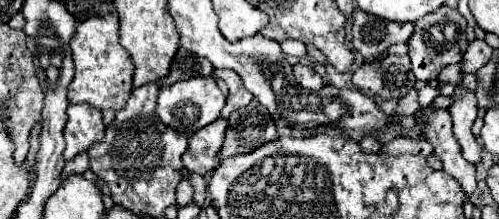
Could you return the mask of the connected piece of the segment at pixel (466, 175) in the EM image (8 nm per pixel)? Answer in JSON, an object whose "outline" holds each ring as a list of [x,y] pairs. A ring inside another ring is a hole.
{"outline":[[[423,108],[425,114],[421,120],[425,122],[425,136],[435,148],[435,156],[443,162],[443,170],[451,174],[465,190],[467,196],[473,194],[477,182],[475,182],[475,168],[473,164],[465,162],[461,156],[461,146],[453,136],[451,130],[451,114],[447,108]]]}

